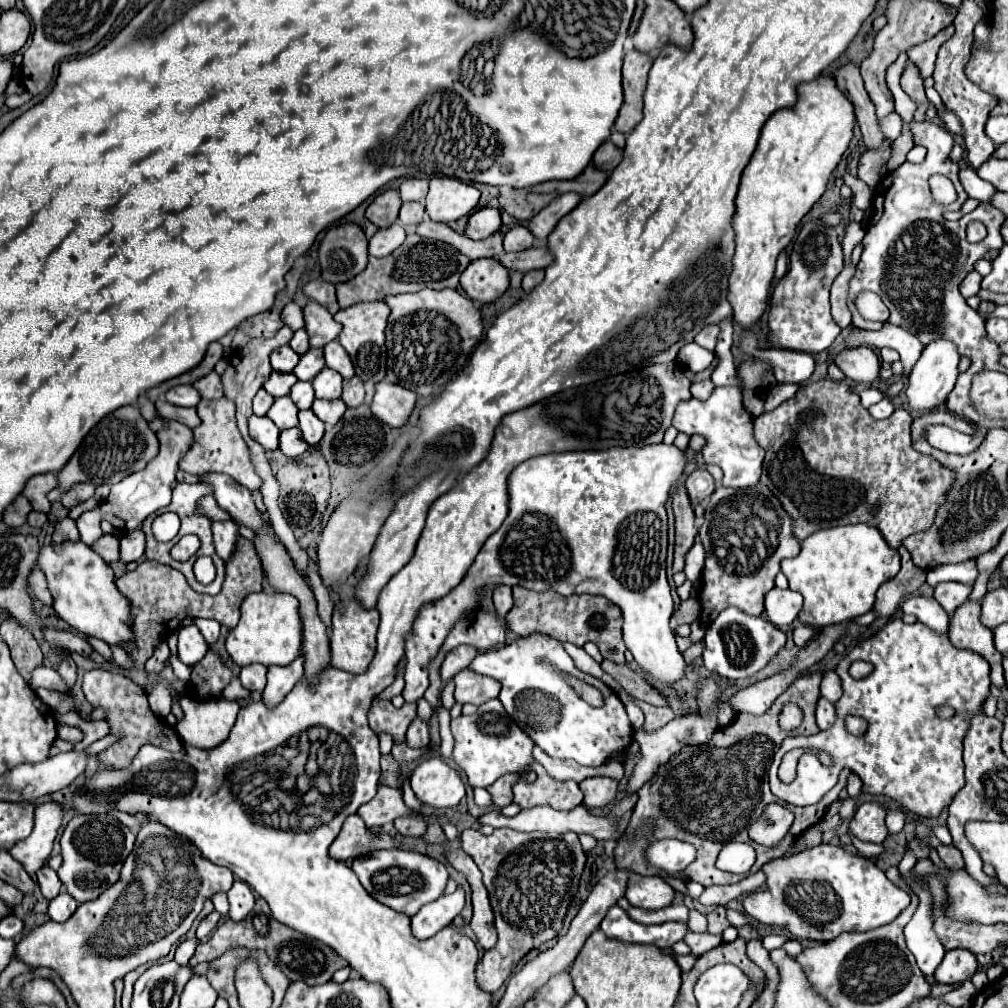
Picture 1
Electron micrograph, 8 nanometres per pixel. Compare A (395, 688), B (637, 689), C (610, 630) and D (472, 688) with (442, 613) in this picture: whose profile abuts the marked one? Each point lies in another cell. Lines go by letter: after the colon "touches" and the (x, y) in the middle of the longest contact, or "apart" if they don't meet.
A: touches (404, 682)
B: touches (645, 676)
C: touches (581, 594)
D: apart

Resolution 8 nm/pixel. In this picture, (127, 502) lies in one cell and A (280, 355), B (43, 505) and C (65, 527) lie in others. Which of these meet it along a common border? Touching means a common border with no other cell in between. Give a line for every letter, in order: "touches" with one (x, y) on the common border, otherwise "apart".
A: apart
B: apart
C: touches (77, 529)

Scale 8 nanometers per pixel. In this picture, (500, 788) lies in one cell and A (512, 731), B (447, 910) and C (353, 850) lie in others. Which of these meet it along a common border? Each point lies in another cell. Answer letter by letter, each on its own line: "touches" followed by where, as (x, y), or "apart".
A: touches (504, 775)
B: apart
C: apart

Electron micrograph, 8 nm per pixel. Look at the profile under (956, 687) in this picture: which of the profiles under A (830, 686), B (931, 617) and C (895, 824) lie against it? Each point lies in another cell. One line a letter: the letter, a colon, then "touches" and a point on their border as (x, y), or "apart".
A: touches (840, 684)
B: touches (930, 628)
C: touches (903, 809)

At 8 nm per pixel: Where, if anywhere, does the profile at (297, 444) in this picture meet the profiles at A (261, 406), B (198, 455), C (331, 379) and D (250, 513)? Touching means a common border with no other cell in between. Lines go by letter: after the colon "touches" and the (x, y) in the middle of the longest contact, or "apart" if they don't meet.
A: apart
B: apart
C: apart
D: apart

